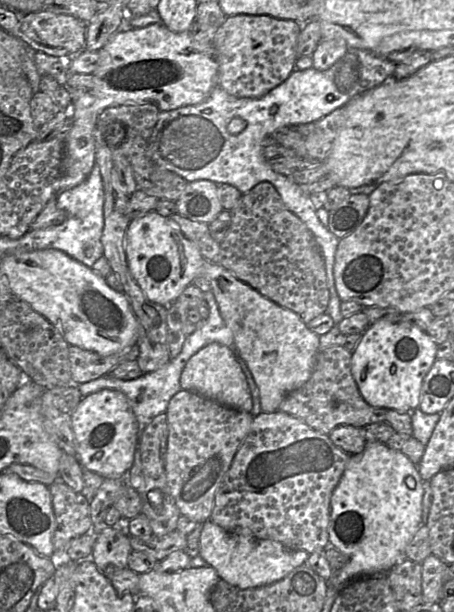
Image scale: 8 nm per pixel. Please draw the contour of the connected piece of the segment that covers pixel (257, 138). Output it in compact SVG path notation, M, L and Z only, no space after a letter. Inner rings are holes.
M349 49L345 56L327 70L317 70L314 67L305 70L294 69L285 81L262 97L238 98L227 93L220 86L215 86L209 96L199 104L187 105L170 111L160 111L148 143L151 158L158 165L178 174L187 182L210 180L216 184L227 183L236 187L242 194L248 193L260 182L271 183L279 193L285 206L303 221L315 237L324 259L329 290L329 302L325 313L333 319L335 325L343 319L340 313L341 300L335 288L333 274L339 238L320 222L309 194L303 190L302 186L294 182L291 177L277 173L271 168L263 155L261 144L276 129L283 126L296 126L298 124L316 122L335 109L344 106L357 95L381 85L389 78L393 78L396 65L396 62L379 56L370 50ZM234 118L240 118L246 123L244 129L238 133L231 133L228 130L228 125Z

